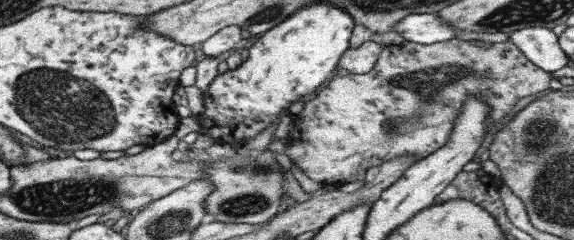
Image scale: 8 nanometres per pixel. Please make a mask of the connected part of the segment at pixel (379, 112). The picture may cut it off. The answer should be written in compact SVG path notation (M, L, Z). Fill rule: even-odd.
M453 38L427 45L407 40L384 45L367 73L341 73L336 78L330 78L319 92L304 101L299 116L292 117L293 125L284 141L284 154L313 181L335 186L361 181L369 167L404 156L420 160L440 149L448 141L462 105L470 98L486 105L488 117L484 120L484 136L491 131L491 127L501 123L519 99L535 95L543 89L549 91L558 80L531 63L511 40L491 43Z

